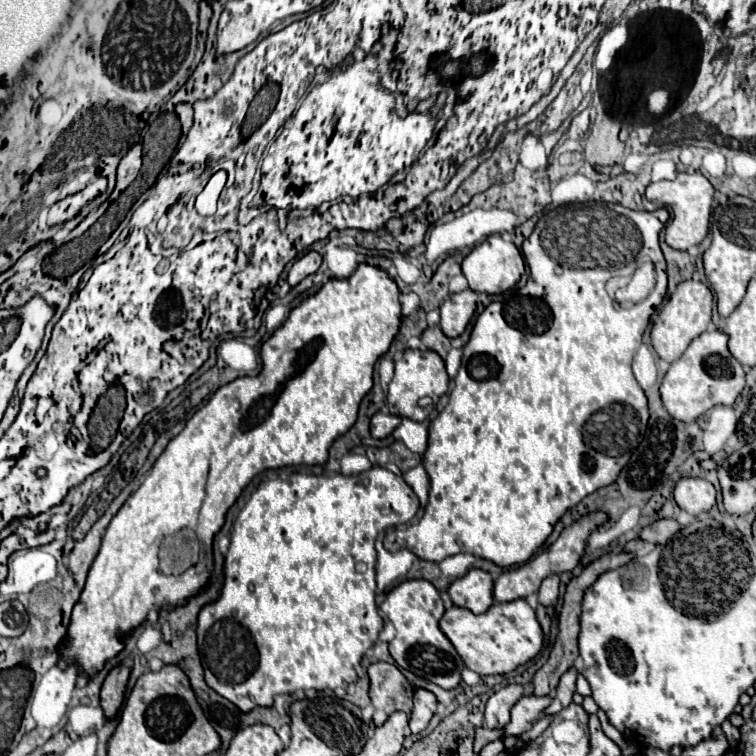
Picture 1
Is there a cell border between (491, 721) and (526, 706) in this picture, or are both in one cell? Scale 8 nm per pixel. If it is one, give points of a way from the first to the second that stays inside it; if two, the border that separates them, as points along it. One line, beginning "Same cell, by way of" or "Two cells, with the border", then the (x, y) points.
Two cells, with the border (501, 729), (509, 722), (512, 706), (527, 693)

